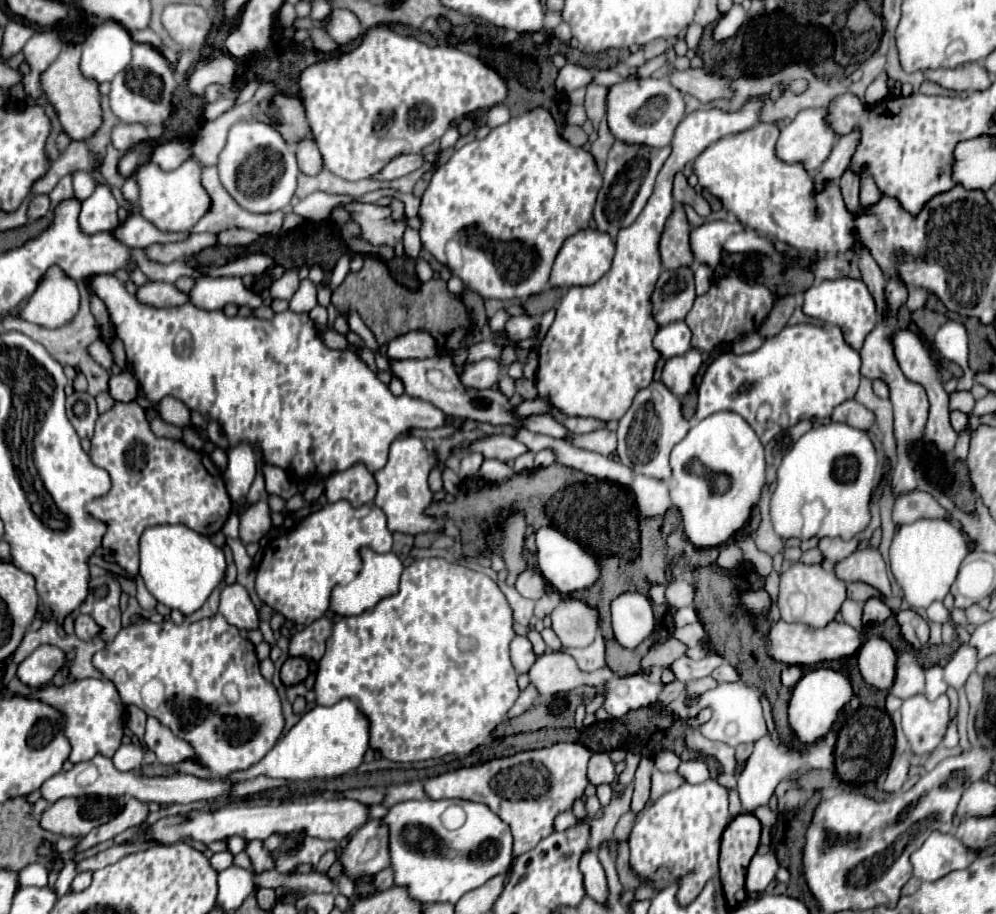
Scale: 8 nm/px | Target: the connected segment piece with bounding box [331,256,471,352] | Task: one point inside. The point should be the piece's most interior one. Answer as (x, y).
(389, 309)

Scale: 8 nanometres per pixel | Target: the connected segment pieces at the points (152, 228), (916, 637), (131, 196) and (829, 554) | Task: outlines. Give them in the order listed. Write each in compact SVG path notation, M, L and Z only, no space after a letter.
M133 212L115 232L113 236L127 246L136 248L147 248L155 242L167 244L167 242L179 242L185 240L189 234L171 234L171 232L161 232L153 222L145 220L139 212Z
M899 610L895 614L897 624L901 626L901 632L909 644L915 648L921 648L929 640L929 626L927 622L913 610Z
M131 176L131 178L127 178L127 182L123 184L121 192L123 192L123 198L125 198L127 202L137 204L137 200L139 200L139 188L135 186L135 178L133 178L133 176Z
M821 538L819 540L819 550L821 554L831 560L831 562L839 562L843 558L847 558L849 554L853 554L859 546L859 538L851 538L851 540L841 540L841 538Z

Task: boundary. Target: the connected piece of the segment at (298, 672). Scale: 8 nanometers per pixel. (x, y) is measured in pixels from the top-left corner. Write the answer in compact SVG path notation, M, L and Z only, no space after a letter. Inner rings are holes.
M287 658L287 662L281 668L281 682L285 686L293 686L303 682L307 674L309 674L309 664L305 658Z

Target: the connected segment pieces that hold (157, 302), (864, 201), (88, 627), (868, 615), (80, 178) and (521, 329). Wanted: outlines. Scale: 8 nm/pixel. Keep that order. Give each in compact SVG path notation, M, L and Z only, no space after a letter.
M145 282L137 288L135 298L141 304L149 304L153 308L167 308L167 306L183 306L189 302L189 296L185 292L175 290L173 284L165 282Z
M863 182L861 184L861 206L863 212L869 210L871 206L875 206L879 202L879 190L875 190L875 182Z
M81 614L81 616L77 616L77 622L75 622L75 634L81 640L89 642L89 640L93 640L93 638L97 638L101 634L101 628L99 628L99 624L91 616Z
M869 598L865 604L863 604L863 626L867 624L877 624L877 622L883 622L887 620L891 614L891 610L885 606L885 602L881 598Z
M77 170L71 174L71 180L73 180L73 188L75 188L75 196L79 200L85 200L91 196L91 190L95 190L95 182L91 178L89 172L83 172L83 170Z
M527 314L513 316L513 318L509 318L507 324L505 324L505 336L507 336L507 340L513 340L513 342L525 340L525 338L531 336L533 326L535 326L535 318L531 318L531 316L527 316Z

